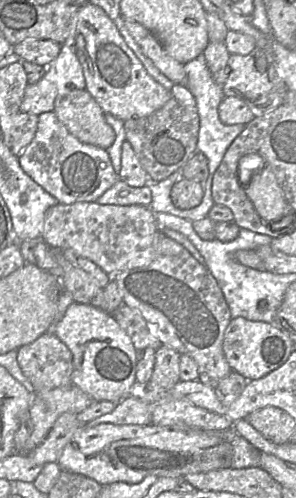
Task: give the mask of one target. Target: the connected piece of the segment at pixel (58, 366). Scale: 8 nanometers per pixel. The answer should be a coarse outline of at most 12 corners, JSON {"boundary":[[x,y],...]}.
{"boundary":[[52,331],[17,350],[35,391],[71,384],[72,353]]}

